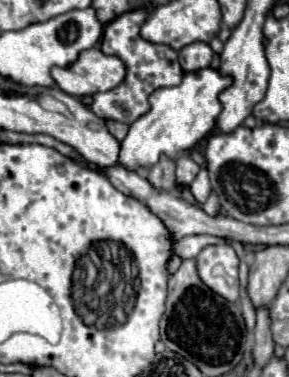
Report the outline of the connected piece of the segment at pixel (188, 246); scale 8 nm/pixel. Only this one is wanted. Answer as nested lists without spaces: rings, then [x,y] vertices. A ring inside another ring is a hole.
[[[186,236],[174,242],[174,254],[178,254],[180,258],[196,258],[200,250],[210,244],[226,244],[226,240],[216,236]]]

